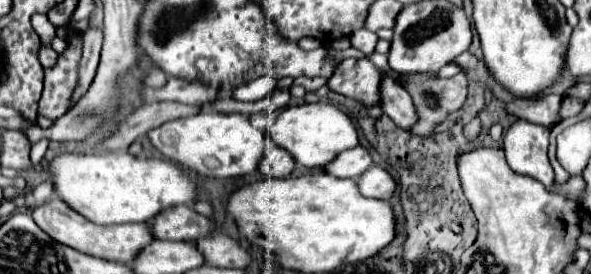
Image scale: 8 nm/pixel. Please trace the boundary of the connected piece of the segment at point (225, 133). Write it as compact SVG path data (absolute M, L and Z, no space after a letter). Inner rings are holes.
M199 112L189 118L171 120L149 132L151 144L179 166L185 166L199 176L211 178L235 178L251 174L263 156L265 132L253 128L243 114L211 114Z

